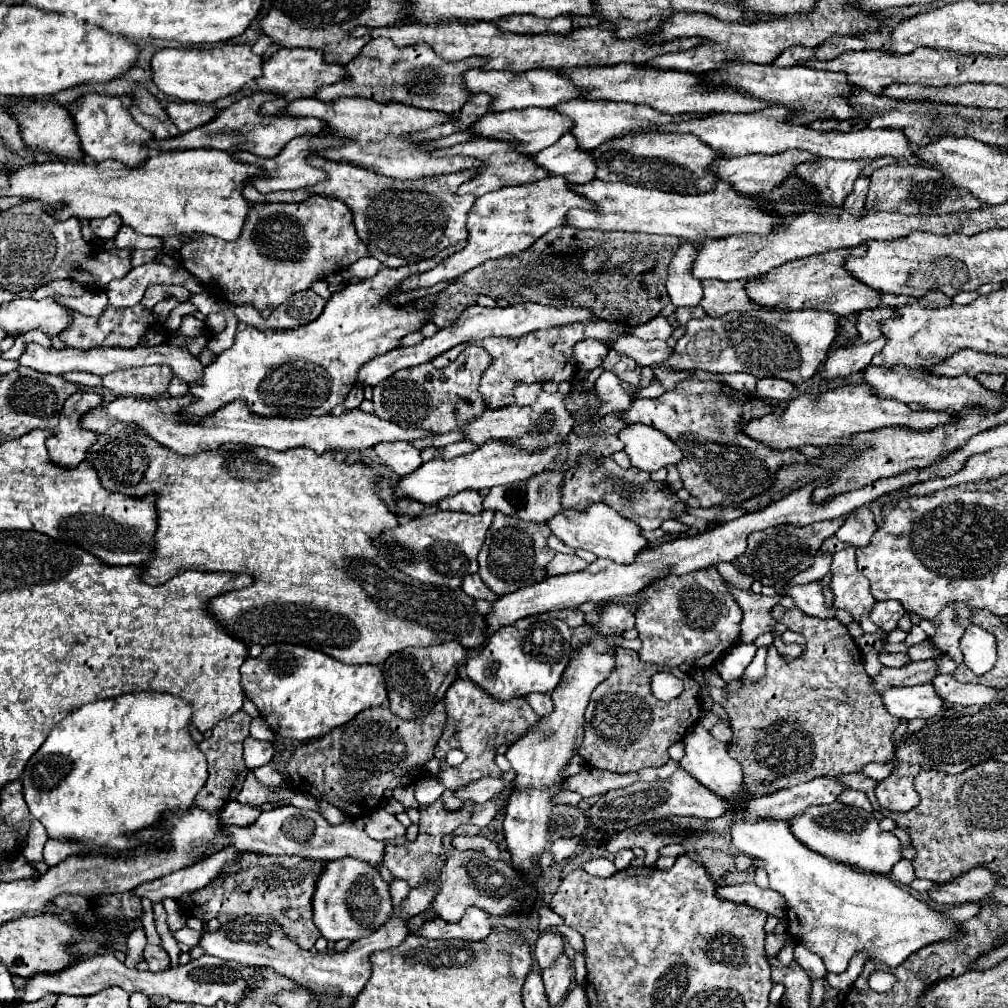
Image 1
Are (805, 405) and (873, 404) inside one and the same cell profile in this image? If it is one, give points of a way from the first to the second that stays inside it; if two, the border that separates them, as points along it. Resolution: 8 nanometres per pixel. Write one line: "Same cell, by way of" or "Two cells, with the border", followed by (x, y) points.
Same cell, by way of (813, 418)

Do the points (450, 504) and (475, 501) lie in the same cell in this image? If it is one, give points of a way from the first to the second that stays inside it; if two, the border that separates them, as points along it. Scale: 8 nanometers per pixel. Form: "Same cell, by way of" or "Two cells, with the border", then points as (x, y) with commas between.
Same cell, by way of (457, 500)

